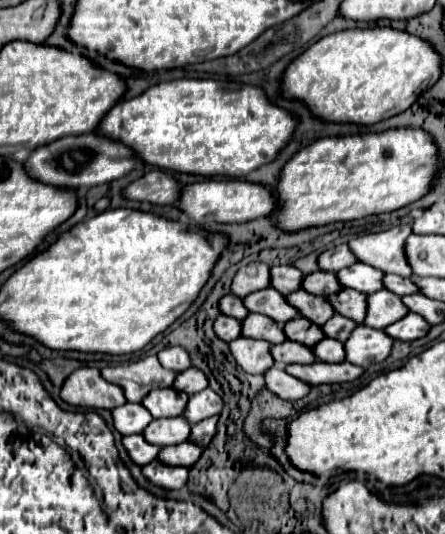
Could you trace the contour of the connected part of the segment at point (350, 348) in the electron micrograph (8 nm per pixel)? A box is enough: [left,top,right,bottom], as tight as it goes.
[344,325,394,367]

